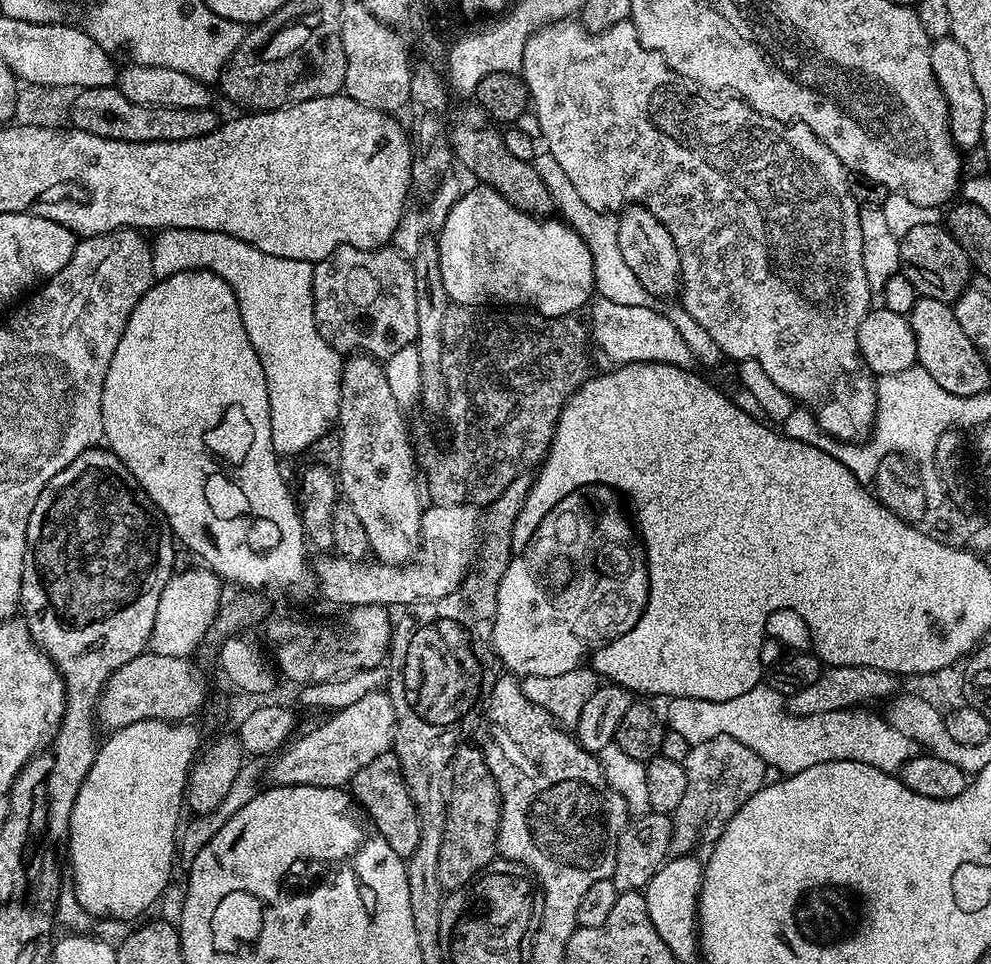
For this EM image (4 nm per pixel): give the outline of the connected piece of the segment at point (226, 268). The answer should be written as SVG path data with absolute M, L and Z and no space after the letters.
M166 228L155 233L156 240L151 241L152 245L152 275L156 280L165 280L174 274L183 272L213 272L218 274L234 290L238 298L238 310L242 314L242 326L246 326L246 334L262 362L262 370L266 374L266 386L268 387L268 401L270 402L270 438L274 450L281 456L296 456L299 452L307 450L311 444L316 444L328 432L328 427L335 425L340 419L340 377L342 375L342 356L335 348L331 348L322 338L322 334L316 325L314 318L314 302L312 301L312 270L313 261L295 260L294 258L278 258L255 248L253 244L246 243L238 237L226 232L215 232L214 230L202 230L201 228Z

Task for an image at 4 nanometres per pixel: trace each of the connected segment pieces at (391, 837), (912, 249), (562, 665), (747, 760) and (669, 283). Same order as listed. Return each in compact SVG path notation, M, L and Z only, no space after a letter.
M390 750L362 766L350 782L350 795L364 809L365 816L380 831L382 838L390 842L390 850L394 850L394 854L405 858L414 854L414 846L418 846L418 810L410 798L395 751Z
M916 224L900 241L900 267L906 278L914 282L920 296L929 296L935 300L954 302L970 286L968 280L974 276L974 269L968 260L966 250L958 246L947 227L936 224Z
M516 554L513 555L512 561L510 562L510 566L506 566L506 574L502 574L502 582L498 586L498 610L496 611L496 621L494 622L494 634L492 635L492 646L496 650L496 659L499 661L501 665L504 664L509 673L515 674L517 677L523 678L525 676L537 676L538 678L554 678L554 674L570 674L570 670L574 670L575 668L581 667L585 663L586 657L593 650L600 647L602 644L608 643L608 639L606 638L606 634L604 634L604 630L602 630L602 626L600 626L600 622L598 622L598 610L594 610L594 640L592 642L582 642L582 640L576 640L574 636L572 636L572 632L568 630L568 628L552 628L552 624L550 624L550 628L544 628L544 622L548 622L548 620L542 620L540 618L540 610L538 608L530 608L530 588L526 586L526 588L522 588L522 561L525 559L523 555Z
M729 736L710 738L701 744L691 745L683 765L686 770L686 795L683 796L682 802L678 802L676 811L671 813L672 856L695 853L696 843L699 842L704 827L708 827L709 841L718 839L730 818L734 818L740 807L766 783L766 765L762 757L754 754L750 746Z
M630 204L619 213L618 246L622 250L622 258L626 258L626 264L630 266L630 270L634 270L634 274L648 287L648 292L654 298L668 296L675 288L677 291L681 287L680 259L678 258L678 250L674 246L674 238L670 234L670 230L666 230L664 223L643 204Z

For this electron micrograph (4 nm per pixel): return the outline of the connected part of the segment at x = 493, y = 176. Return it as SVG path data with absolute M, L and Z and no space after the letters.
M460 124L451 129L452 149L458 164L468 172L477 176L481 185L493 188L498 194L506 198L506 202L513 204L524 212L530 212L533 216L541 218L553 211L554 203L550 190L542 182L535 163L514 158L510 150L506 150L506 142L503 135L495 127L475 128L472 124Z

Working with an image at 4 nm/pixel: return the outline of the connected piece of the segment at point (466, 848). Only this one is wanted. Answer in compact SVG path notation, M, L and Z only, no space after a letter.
M469 742L461 743L457 748L456 753L452 755L452 763L450 765L450 791L447 793L448 797L448 813L446 814L446 830L444 831L444 837L442 838L442 854L438 856L438 880L440 884L446 890L455 890L457 888L464 888L472 880L475 880L479 876L480 871L484 869L493 860L497 859L498 849L496 846L496 839L498 838L498 830L500 829L500 791L496 785L496 780L492 776L490 766L486 766L486 758L483 751L479 747L476 748Z

